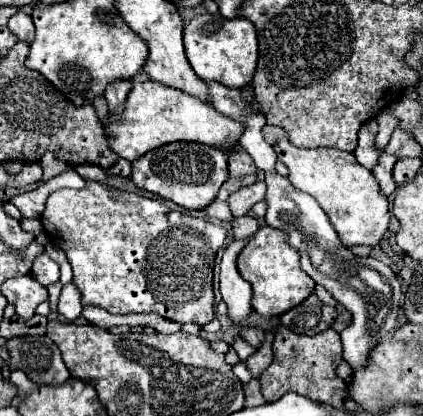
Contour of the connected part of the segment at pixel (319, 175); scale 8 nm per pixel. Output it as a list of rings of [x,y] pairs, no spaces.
[[[265,125],[263,137],[275,147],[279,161],[289,169],[289,181],[295,189],[309,193],[327,213],[341,243],[351,245],[377,245],[389,227],[389,203],[379,193],[379,183],[369,169],[359,165],[353,153],[339,149],[299,149],[291,145],[283,127]]]

